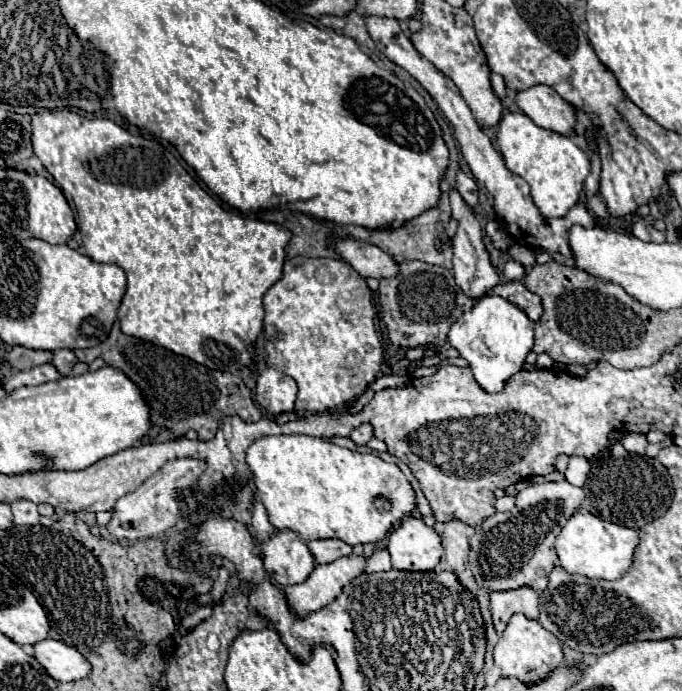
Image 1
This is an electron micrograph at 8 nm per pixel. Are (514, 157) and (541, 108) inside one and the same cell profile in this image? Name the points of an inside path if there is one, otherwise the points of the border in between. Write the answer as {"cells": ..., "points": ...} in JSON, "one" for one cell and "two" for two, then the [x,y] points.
{"cells":"two","points":[[521,111],[529,116],[537,126],[545,130],[552,130],[563,136],[575,138]]}

